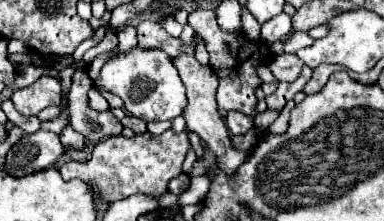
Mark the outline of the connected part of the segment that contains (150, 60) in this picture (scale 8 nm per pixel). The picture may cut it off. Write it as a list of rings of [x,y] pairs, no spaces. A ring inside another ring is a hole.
[[[140,46],[130,52],[116,52],[112,60],[106,60],[100,76],[94,80],[94,86],[120,96],[124,100],[124,110],[144,122],[174,120],[182,114],[184,104],[188,104],[184,84],[172,64],[172,58],[166,52],[146,50]]]

